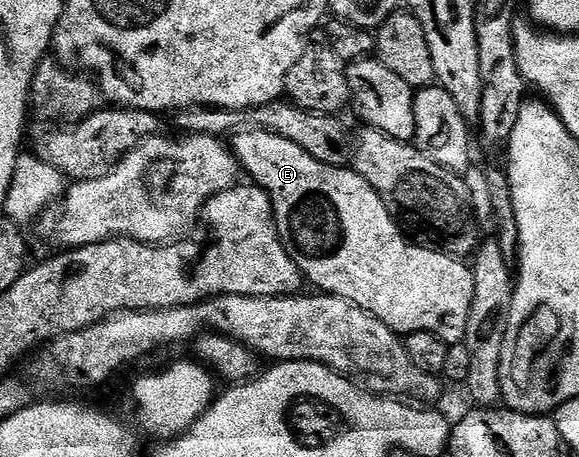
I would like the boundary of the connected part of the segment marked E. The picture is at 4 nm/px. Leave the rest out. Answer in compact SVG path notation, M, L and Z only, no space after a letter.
M256 126L250 127L250 132L241 132L234 138L231 143L231 151L234 160L237 161L240 171L250 176L248 179L252 181L258 188L262 188L269 195L270 202L273 203L273 219L277 222L277 233L281 239L281 245L287 250L287 254L291 258L291 262L295 262L295 266L299 269L302 277L306 281L309 280L314 284L314 289L320 290L322 293L330 296L338 296L347 302L351 302L355 306L359 306L365 312L370 312L375 318L379 318L379 322L383 322L393 332L398 334L408 334L410 332L430 332L435 334L443 343L460 344L465 338L465 327L467 326L467 318L471 310L471 302L473 301L473 270L472 267L465 268L460 259L447 255L446 252L438 252L432 246L422 246L417 242L410 242L406 233L402 231L393 215L387 210L387 206L379 198L379 194L362 176L349 166L325 165L323 162L317 161L311 155L307 154L301 146L297 146L295 142L288 141L287 138L280 137L279 134L265 132Z

